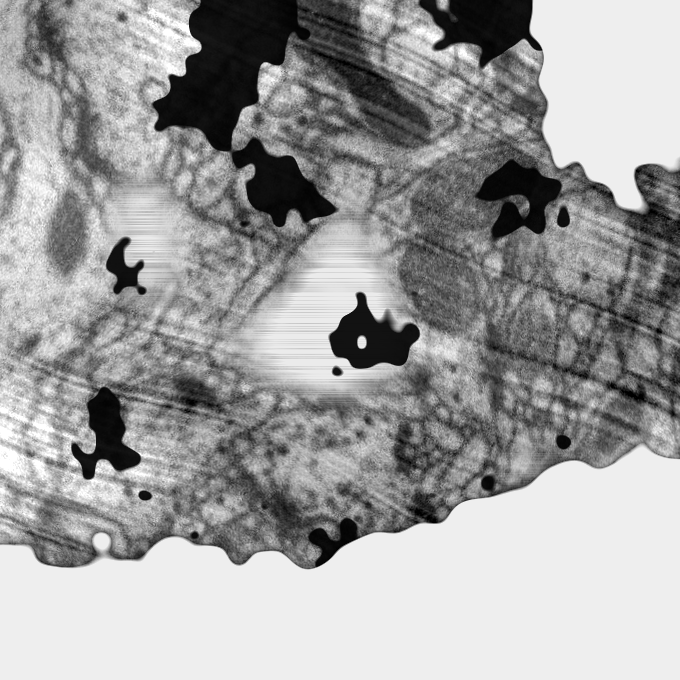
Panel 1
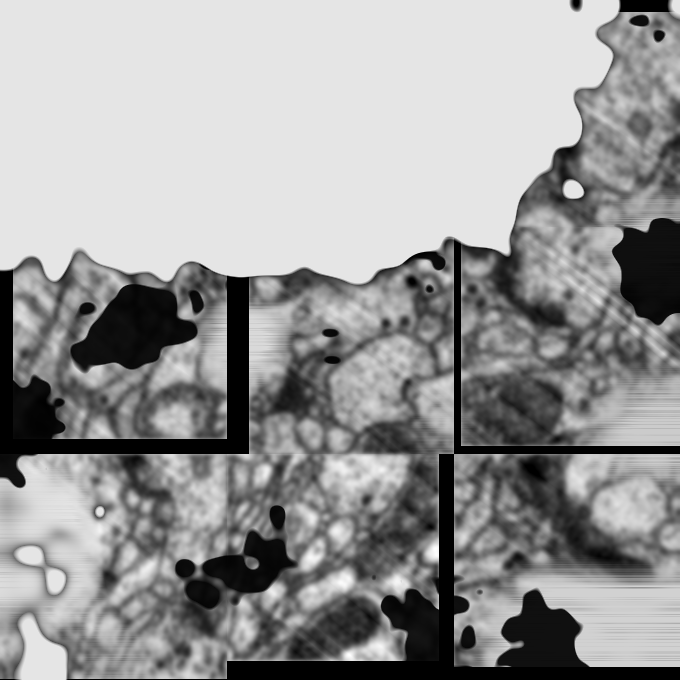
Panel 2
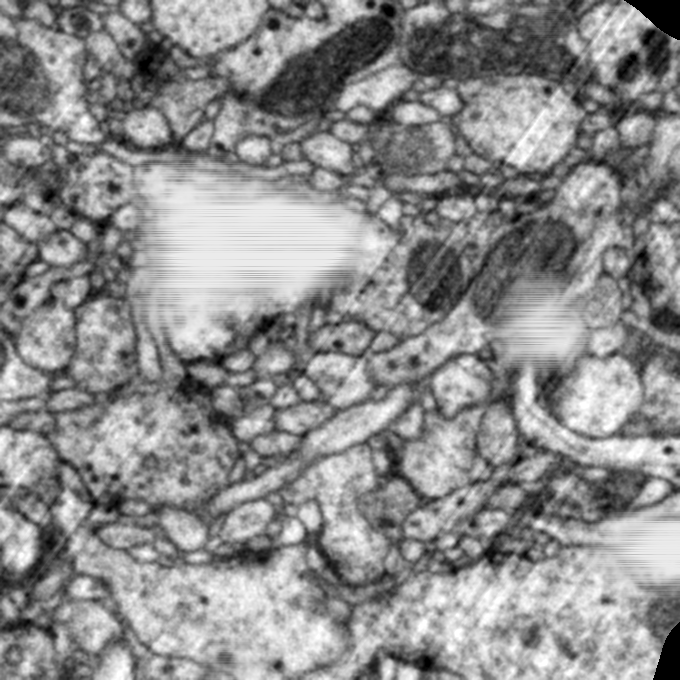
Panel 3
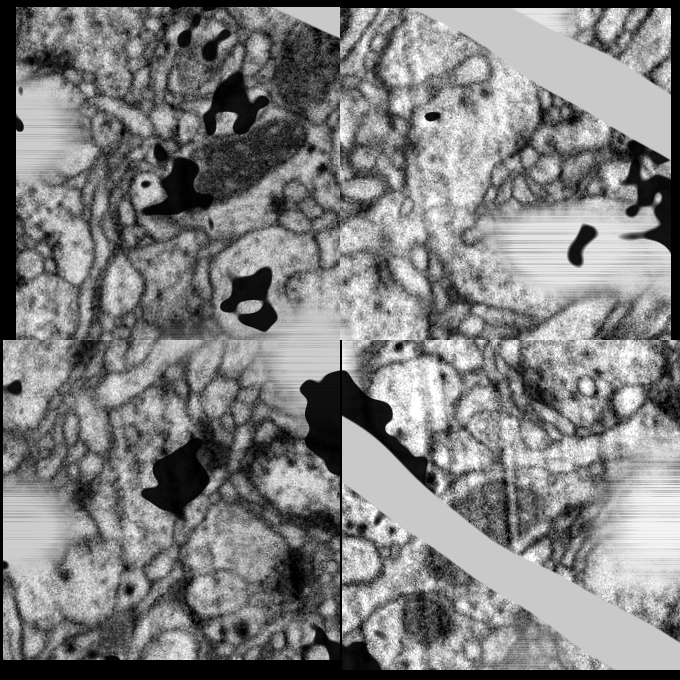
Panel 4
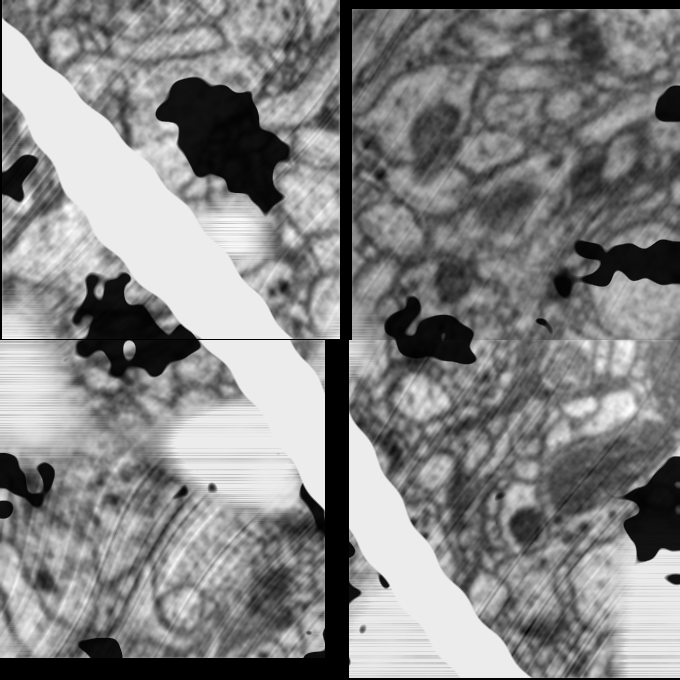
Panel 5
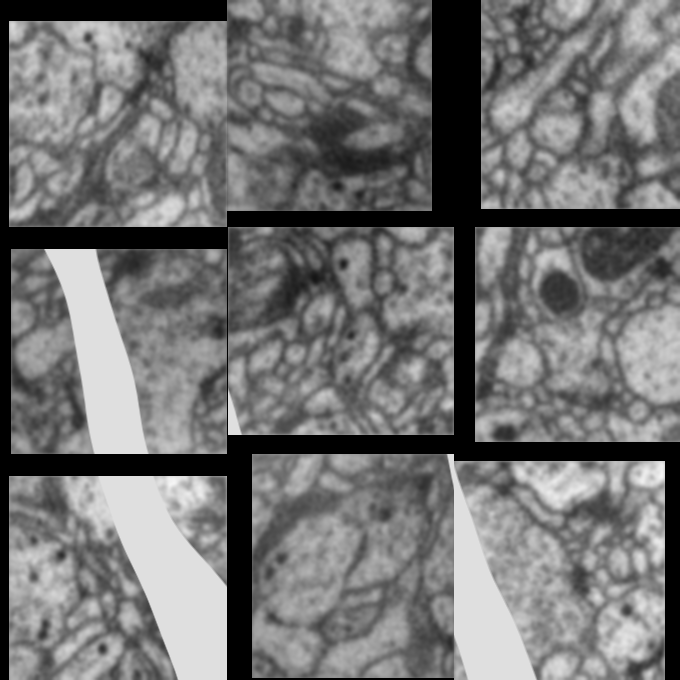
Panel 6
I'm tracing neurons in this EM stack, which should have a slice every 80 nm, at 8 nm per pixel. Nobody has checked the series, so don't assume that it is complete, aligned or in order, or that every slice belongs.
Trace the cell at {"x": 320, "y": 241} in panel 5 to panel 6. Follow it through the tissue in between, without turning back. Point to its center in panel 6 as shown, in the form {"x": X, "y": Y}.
{"x": 354, "y": 263}

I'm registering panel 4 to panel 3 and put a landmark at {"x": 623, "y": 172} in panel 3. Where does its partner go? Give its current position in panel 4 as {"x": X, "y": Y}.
{"x": 622, "y": 470}

